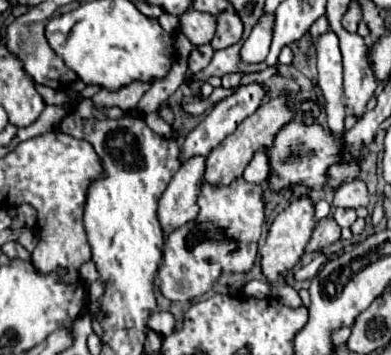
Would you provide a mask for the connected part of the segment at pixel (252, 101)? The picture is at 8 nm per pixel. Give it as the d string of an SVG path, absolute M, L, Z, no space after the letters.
M252 82L252 84L244 84L244 86L238 86L230 96L226 96L224 100L220 100L212 110L210 114L186 136L186 142L182 146L182 160L186 160L186 156L208 156L212 148L216 148L230 132L234 132L234 128L246 118L250 116L250 112L256 112L256 108L260 106L262 98L264 98L264 86L258 84L258 82Z

